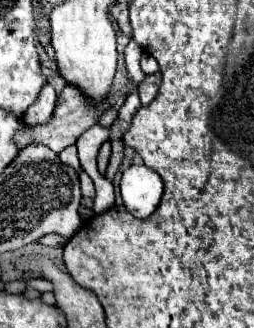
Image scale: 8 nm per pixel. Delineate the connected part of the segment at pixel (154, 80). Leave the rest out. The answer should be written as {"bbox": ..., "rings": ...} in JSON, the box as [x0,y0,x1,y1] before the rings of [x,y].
{"bbox":[138,73,162,105],"rings":[[[160,73],[146,75],[146,79],[144,79],[144,81],[140,83],[140,87],[138,87],[138,93],[140,93],[142,105],[152,103],[152,99],[156,97],[156,93],[158,93],[158,89],[160,89],[160,81],[162,81],[162,75],[160,75]]]}

